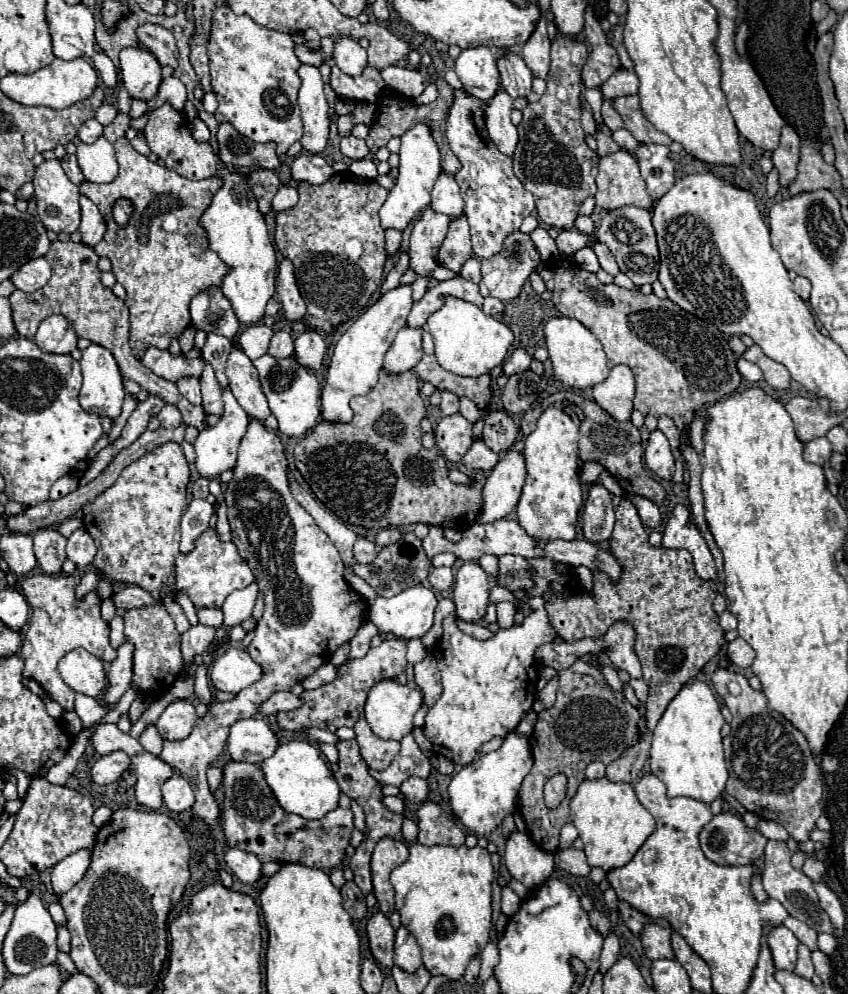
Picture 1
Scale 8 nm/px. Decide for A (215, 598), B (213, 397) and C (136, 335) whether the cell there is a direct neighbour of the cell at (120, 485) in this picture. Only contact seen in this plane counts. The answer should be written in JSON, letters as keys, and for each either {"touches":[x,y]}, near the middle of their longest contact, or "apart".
{"A":{"touches":[174,564]},"B":"apart","C":"apart"}

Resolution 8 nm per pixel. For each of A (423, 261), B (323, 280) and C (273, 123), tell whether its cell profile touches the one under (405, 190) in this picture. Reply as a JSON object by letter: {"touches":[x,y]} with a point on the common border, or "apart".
{"A":{"touches":[422,211]},"B":{"touches":[379,211]},"C":"apart"}

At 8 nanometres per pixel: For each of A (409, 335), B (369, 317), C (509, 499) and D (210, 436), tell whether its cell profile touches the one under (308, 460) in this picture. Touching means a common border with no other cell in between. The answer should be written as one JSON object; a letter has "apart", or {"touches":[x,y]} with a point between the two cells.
{"A":{"touches":[396,372]},"B":{"touches":[351,406]},"C":{"touches":[482,497]},"D":"apart"}

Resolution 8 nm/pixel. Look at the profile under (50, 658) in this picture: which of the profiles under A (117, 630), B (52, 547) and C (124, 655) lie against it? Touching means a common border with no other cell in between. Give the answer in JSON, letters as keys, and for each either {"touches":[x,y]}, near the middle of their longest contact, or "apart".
{"A":{"touches":[109,637]},"B":{"touches":[50,574]},"C":{"touches":[115,657]}}

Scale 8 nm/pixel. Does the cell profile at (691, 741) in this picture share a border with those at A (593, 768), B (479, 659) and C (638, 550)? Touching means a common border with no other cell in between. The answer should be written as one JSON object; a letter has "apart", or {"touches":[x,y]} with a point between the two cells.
{"A":"apart","B":"apart","C":{"touches":[661,717]}}

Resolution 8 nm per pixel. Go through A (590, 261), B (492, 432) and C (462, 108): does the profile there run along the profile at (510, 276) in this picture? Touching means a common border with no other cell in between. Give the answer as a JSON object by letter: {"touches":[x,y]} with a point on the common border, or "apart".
{"A":"apart","B":"apart","C":{"touches":[501,246]}}

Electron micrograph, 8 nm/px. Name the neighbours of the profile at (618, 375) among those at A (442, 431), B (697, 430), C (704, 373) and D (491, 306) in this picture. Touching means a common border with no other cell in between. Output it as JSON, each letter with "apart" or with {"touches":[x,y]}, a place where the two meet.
{"A":"apart","B":"apart","C":{"touches":[632,376]},"D":"apart"}

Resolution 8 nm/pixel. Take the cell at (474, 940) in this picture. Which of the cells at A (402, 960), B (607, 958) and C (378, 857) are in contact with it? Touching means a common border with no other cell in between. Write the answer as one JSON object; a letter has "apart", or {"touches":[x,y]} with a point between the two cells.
{"A":{"touches":[416,940]},"B":"apart","C":{"touches":[391,882]}}

